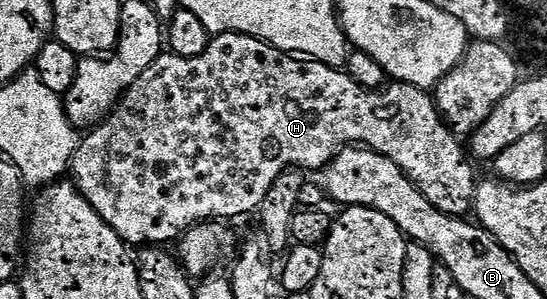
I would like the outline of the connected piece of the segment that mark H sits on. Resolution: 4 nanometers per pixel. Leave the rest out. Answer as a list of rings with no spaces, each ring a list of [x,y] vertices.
[[[219,33],[210,40],[207,51],[203,51],[203,55],[195,55],[195,59],[183,59],[174,53],[162,52],[161,56],[155,59],[155,63],[151,63],[151,67],[147,67],[147,71],[143,71],[143,75],[139,75],[139,79],[135,79],[132,87],[122,95],[117,108],[104,121],[88,130],[80,138],[71,162],[71,181],[81,192],[83,199],[87,199],[91,207],[95,207],[103,223],[110,225],[115,235],[124,239],[126,245],[165,247],[168,246],[168,241],[176,242],[186,231],[195,228],[196,225],[203,225],[206,221],[241,217],[244,213],[256,214],[260,210],[263,199],[267,196],[267,191],[286,169],[321,171],[332,161],[339,150],[346,147],[364,147],[391,159],[391,163],[395,163],[395,167],[399,167],[399,171],[403,171],[403,175],[411,179],[411,183],[424,195],[427,203],[439,207],[439,211],[443,211],[449,217],[468,218],[475,209],[479,177],[473,174],[472,163],[474,162],[466,146],[464,149],[457,141],[460,141],[458,134],[454,133],[441,118],[441,112],[437,110],[437,103],[432,92],[414,85],[400,83],[386,84],[384,89],[364,89],[341,69],[333,69],[330,65],[324,65],[312,59],[298,59],[292,53],[284,53],[282,49],[276,49],[274,45],[268,45],[265,41],[242,33]]]

